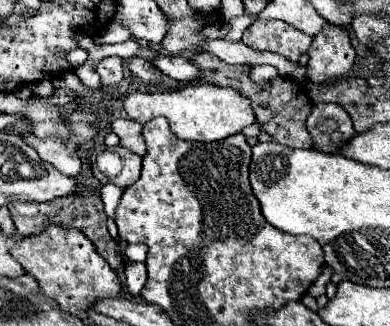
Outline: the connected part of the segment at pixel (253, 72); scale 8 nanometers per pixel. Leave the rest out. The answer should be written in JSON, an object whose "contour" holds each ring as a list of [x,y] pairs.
{"contour":[[[261,64],[261,66],[253,66],[249,70],[249,76],[253,82],[257,84],[269,84],[271,80],[277,80],[279,78],[279,70],[275,66],[267,66],[267,64]]]}

